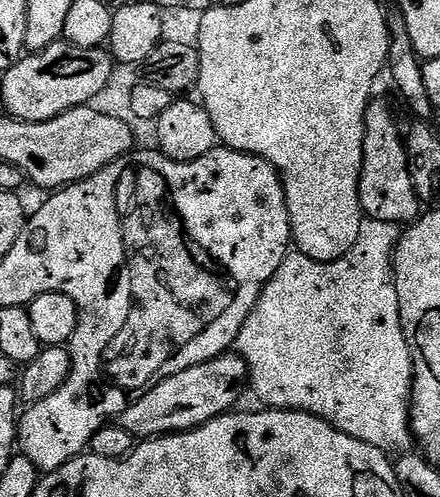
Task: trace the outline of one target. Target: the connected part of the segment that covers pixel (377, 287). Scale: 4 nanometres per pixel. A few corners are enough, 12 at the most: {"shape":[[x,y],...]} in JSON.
{"shape":[[395,222],[291,252],[236,342],[249,388],[409,453]]}

